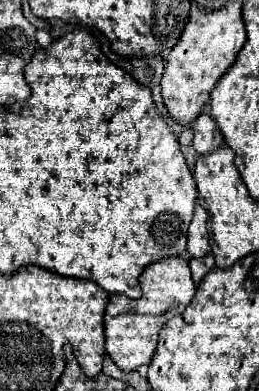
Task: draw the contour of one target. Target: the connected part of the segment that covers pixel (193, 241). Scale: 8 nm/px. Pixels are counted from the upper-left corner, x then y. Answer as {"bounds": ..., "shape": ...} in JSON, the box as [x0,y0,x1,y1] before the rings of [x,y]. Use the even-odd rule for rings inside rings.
{"bounds":[188,205,210,257],"shape":[[[196,205],[194,219],[188,231],[188,253],[190,257],[204,257],[210,251],[208,245],[208,213]]]}

